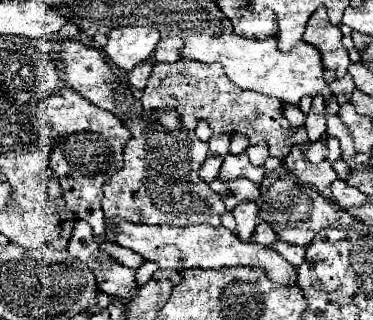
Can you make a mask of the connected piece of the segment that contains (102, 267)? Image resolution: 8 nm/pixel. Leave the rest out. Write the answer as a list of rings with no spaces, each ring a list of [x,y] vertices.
[[[82,219],[76,221],[74,235],[68,243],[68,253],[92,269],[100,291],[120,299],[130,299],[136,295],[138,285],[134,281],[134,271],[108,257],[94,241],[92,227]]]

